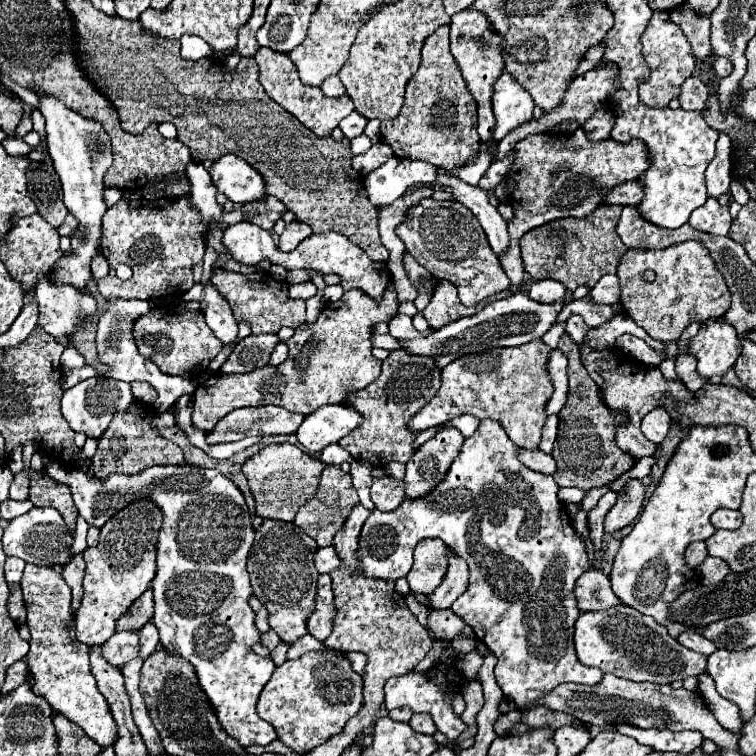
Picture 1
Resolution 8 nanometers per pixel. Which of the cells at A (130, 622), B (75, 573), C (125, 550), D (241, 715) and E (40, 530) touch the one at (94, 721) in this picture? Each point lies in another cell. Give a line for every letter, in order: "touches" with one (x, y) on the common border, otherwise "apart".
A: apart
B: touches (68, 587)
C: touches (75, 633)
D: apart
E: touches (42, 565)

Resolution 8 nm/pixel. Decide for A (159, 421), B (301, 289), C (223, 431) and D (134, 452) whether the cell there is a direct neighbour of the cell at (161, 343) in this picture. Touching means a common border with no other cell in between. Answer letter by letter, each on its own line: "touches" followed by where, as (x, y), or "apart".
A: apart
B: apart
C: apart
D: apart

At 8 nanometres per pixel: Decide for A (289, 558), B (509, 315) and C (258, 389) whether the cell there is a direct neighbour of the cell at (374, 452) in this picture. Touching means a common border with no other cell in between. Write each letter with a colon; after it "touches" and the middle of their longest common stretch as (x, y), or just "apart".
A: apart
B: touches (424, 355)
C: touches (368, 384)

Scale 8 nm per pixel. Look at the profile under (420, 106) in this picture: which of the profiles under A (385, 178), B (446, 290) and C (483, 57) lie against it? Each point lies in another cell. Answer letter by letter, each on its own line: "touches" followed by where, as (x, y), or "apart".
A: touches (416, 160)
B: apart
C: touches (466, 83)

